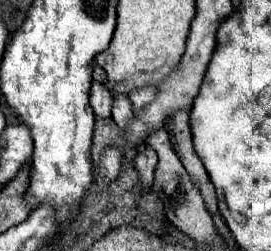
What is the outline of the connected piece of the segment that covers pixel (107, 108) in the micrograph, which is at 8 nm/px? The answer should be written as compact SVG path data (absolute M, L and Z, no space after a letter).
M93 82L89 104L91 104L91 108L93 108L95 116L99 116L99 118L111 118L111 104L113 104L113 96L111 96L111 92L109 92L103 84Z

